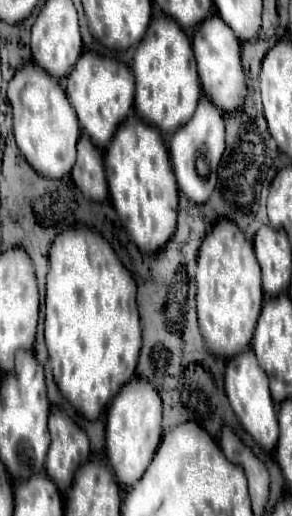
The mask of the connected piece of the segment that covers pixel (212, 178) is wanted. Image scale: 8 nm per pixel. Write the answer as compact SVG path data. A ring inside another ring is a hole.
M202 96L198 110L194 112L194 118L172 134L170 146L168 146L178 190L186 194L186 198L190 198L194 204L204 204L210 200L210 194L216 188L216 180L218 180L216 170L218 170L222 152L224 152L224 118L220 110L206 96ZM198 162L206 162L206 168L208 168L206 176L198 174Z

